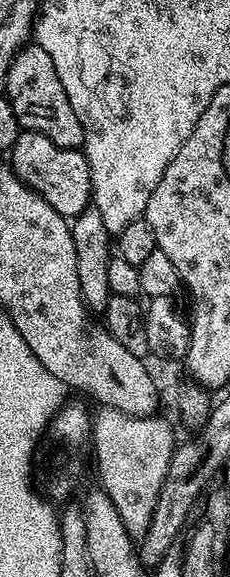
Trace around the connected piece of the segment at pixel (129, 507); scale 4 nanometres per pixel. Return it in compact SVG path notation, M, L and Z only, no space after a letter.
M102 406L92 414L92 458L98 461L100 489L107 494L132 539L141 540L152 524L160 484L174 455L174 430L159 416L128 416L111 406Z

